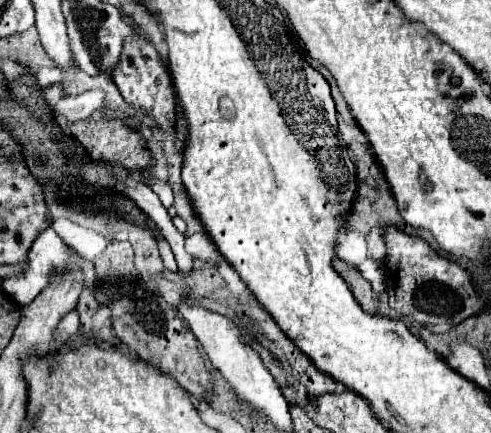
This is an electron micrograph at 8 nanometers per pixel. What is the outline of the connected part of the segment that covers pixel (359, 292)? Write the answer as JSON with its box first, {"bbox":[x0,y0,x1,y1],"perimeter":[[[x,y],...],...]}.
{"bbox":[332,258,378,314],"perimeter":[[[334,258],[332,266],[346,280],[346,284],[350,286],[354,298],[362,306],[362,310],[368,312],[368,314],[376,314],[376,310],[378,310],[378,294],[372,290],[370,282],[364,280],[354,266],[350,266],[348,262],[342,262],[340,258]]]}

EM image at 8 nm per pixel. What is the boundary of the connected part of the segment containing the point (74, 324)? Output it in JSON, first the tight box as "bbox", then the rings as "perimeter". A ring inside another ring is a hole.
{"bbox":[54,308,80,348],"perimeter":[[[74,308],[74,310],[70,310],[70,314],[66,314],[66,318],[62,320],[62,322],[58,322],[58,330],[56,330],[56,342],[54,342],[54,346],[58,348],[58,346],[62,346],[62,342],[70,336],[70,334],[76,334],[78,332],[78,326],[80,326],[80,322],[78,322],[78,310]]]}

